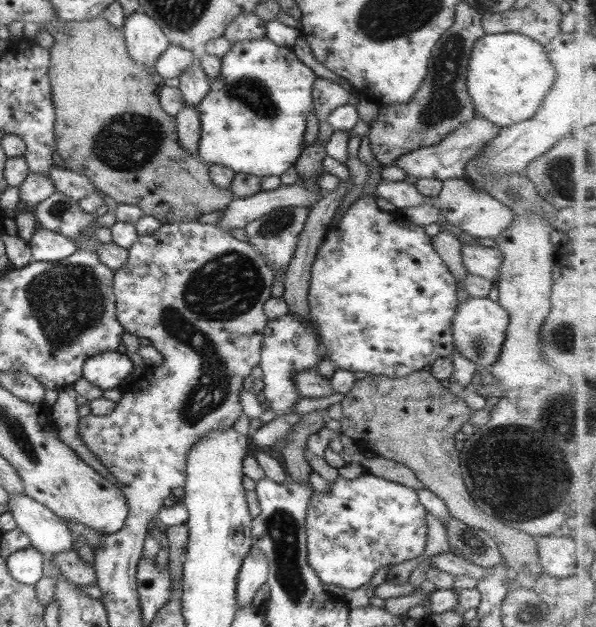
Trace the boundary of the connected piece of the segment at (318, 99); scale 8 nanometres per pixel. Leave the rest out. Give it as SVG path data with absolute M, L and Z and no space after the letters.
M317 77L312 83L312 104L318 122L325 121L326 116L342 104L349 103L352 94L346 92L340 85L328 80Z

